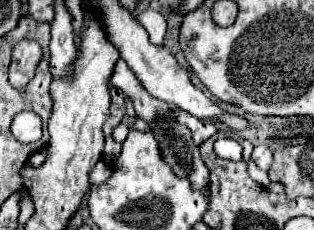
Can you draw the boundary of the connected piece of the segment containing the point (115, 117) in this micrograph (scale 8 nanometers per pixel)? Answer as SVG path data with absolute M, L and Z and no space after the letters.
M112 91L112 107L110 107L110 117L108 117L108 121L106 121L106 137L108 137L108 141L110 141L110 135L112 135L110 129L114 129L114 127L120 123L120 119L124 117L124 113L126 113L124 93Z

